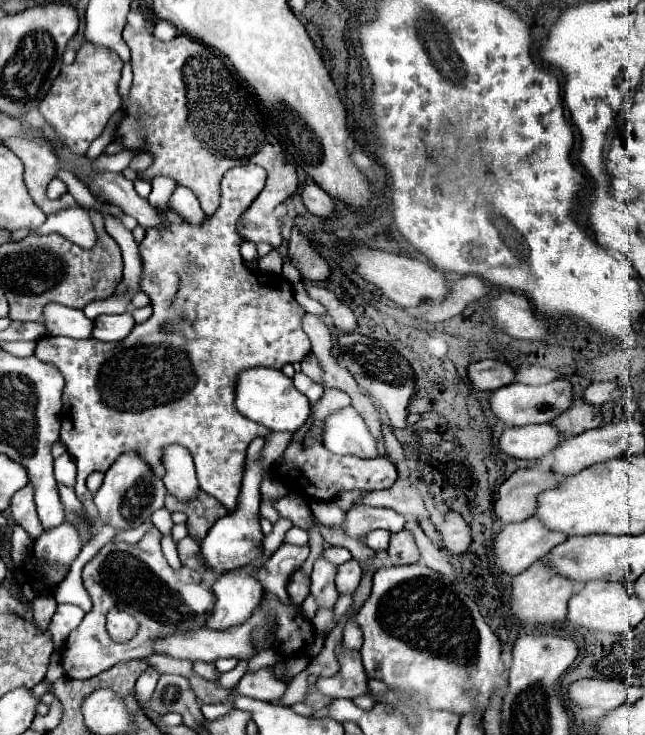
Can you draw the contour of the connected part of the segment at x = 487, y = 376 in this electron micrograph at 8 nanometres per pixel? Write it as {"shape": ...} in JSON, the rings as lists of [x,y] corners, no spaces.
{"shape":[[[484,359],[468,365],[468,379],[476,391],[494,391],[514,381],[514,371],[500,361]]]}

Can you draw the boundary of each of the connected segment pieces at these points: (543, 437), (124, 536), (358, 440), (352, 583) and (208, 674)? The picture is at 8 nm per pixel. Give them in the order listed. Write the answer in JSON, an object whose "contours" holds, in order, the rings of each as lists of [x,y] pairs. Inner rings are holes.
{"contours":[[[[526,425],[526,427],[508,427],[498,439],[498,449],[516,459],[540,459],[550,453],[562,435],[550,425]]],[[[146,521],[146,523],[143,523],[140,525],[140,527],[136,527],[136,529],[128,529],[120,532],[116,537],[116,541],[123,541],[126,543],[137,543],[144,537],[144,535],[149,531],[150,527],[152,527],[153,524],[151,521]]],[[[344,407],[324,419],[324,443],[326,449],[336,455],[378,457],[376,441],[354,407]]],[[[350,559],[348,563],[340,565],[336,571],[336,587],[340,593],[354,593],[360,579],[362,579],[362,569],[356,559]]],[[[194,663],[194,669],[192,669],[196,675],[204,677],[204,679],[218,679],[218,673],[216,673],[216,667],[214,663]]]]}

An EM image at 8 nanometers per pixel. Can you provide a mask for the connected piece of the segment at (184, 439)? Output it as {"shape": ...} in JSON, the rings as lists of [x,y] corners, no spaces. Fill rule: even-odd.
{"shape":[[[258,165],[234,167],[226,171],[221,181],[222,205],[212,217],[206,219],[206,223],[192,227],[168,211],[164,213],[170,223],[166,231],[146,231],[146,239],[138,245],[142,257],[140,289],[150,295],[154,313],[144,323],[134,325],[126,339],[118,343],[68,337],[38,339],[34,355],[44,363],[56,365],[66,381],[62,395],[64,407],[60,441],[78,465],[76,495],[80,501],[92,499],[92,493],[86,487],[86,477],[94,471],[106,473],[110,465],[126,451],[138,453],[152,467],[154,475],[162,477],[162,449],[178,443],[194,457],[200,489],[216,497],[228,507],[228,511],[236,509],[246,449],[254,437],[270,435],[266,427],[246,419],[234,407],[238,373],[256,365],[282,369],[286,363],[302,361],[310,351],[310,339],[302,331],[304,309],[294,299],[292,283],[280,275],[272,277],[258,273],[256,277],[246,269],[244,261],[240,261],[242,237],[238,235],[236,225],[246,207],[250,207],[262,191],[264,181],[266,171]],[[162,323],[168,323],[172,333],[164,333],[160,329]]]}

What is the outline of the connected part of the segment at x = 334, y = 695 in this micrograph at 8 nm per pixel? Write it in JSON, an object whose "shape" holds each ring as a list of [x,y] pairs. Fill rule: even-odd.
{"shape":[[[342,643],[336,645],[334,649],[338,663],[340,663],[340,673],[334,677],[318,677],[316,687],[322,695],[330,699],[354,699],[360,695],[368,693],[368,677],[362,667],[360,651],[346,651]]]}

